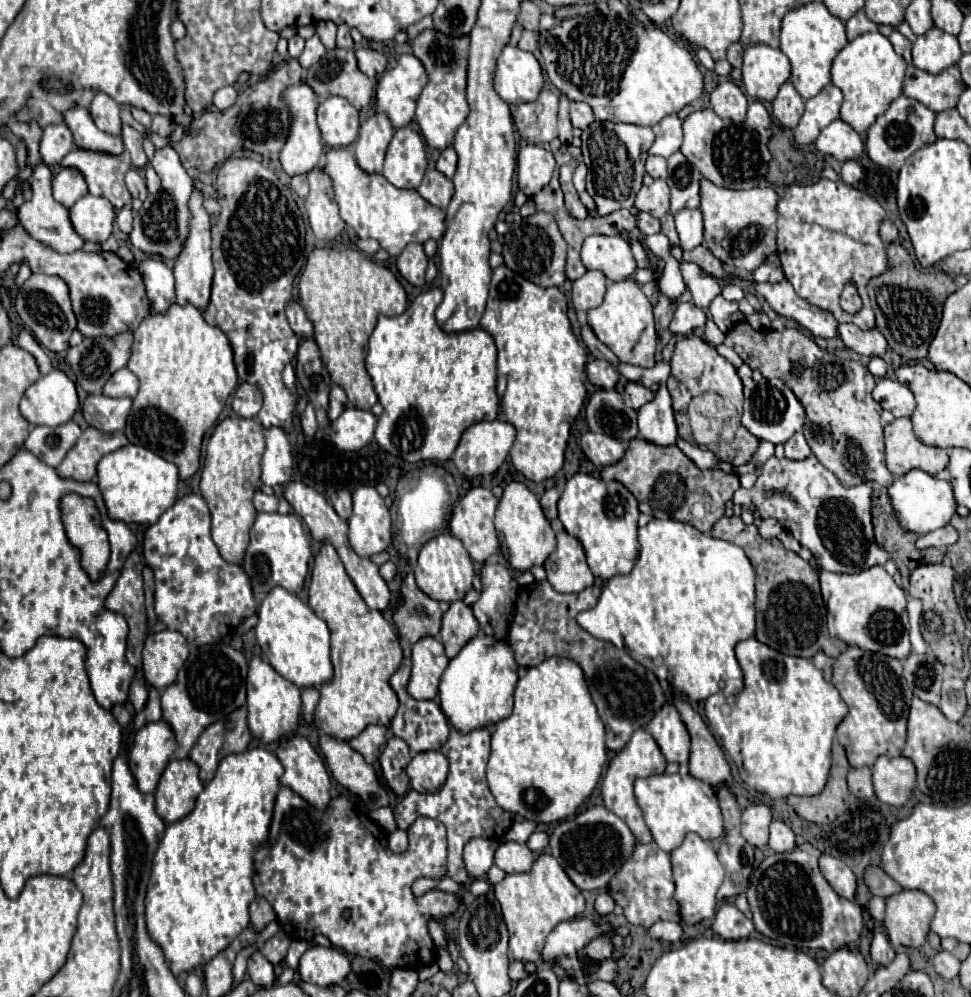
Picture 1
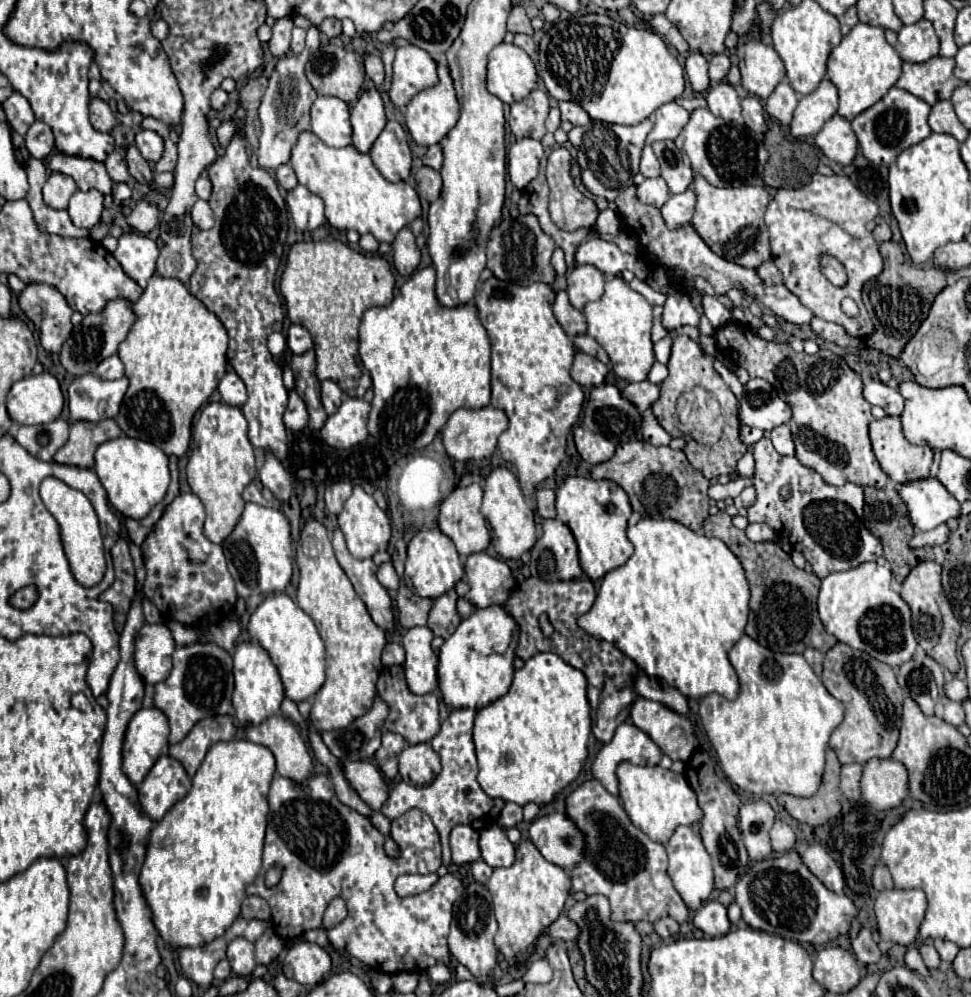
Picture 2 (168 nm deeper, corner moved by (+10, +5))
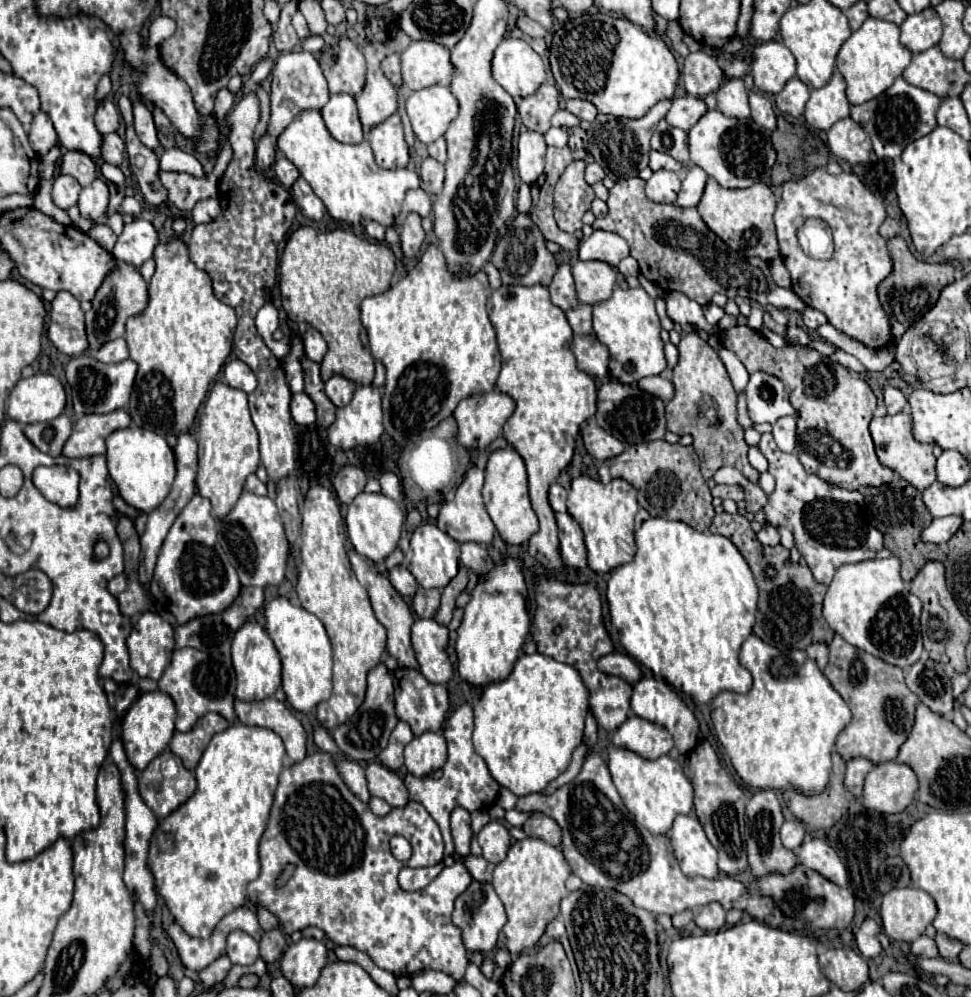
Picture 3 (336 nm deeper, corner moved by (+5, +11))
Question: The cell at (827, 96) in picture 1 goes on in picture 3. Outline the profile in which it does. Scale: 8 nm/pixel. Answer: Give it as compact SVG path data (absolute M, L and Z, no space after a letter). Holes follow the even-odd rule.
M834 71L832 79L824 87L812 89L810 99L806 103L806 109L804 109L806 123L816 127L816 129L826 131L838 119L848 117L850 103L846 99L844 89L846 89L846 81L838 71Z

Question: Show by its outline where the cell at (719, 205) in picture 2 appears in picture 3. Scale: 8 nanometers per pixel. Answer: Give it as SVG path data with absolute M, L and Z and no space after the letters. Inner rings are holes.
M712 177L708 179L704 195L698 203L698 213L702 215L706 225L730 249L746 257L760 257L764 261L770 261L780 255L776 227L772 221L774 209L776 209L776 199L766 183L754 183L752 187L746 187L746 189L726 189L726 187L720 187Z

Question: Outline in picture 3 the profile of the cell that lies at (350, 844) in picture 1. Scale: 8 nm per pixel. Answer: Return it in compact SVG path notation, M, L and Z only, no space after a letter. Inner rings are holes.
M318 751L308 755L304 761L286 767L280 773L280 783L274 795L268 827L260 839L260 877L248 885L248 897L252 903L260 903L280 919L280 929L290 935L302 931L308 925L320 927L334 945L350 945L370 955L370 959L394 973L396 977L412 977L420 971L444 971L456 981L464 979L468 965L466 947L460 937L460 929L452 925L450 915L454 911L454 899L464 893L472 881L470 871L464 863L444 867L442 873L424 889L408 893L398 885L398 873L404 863L396 861L390 853L390 837L402 835L412 845L412 857L408 867L436 865L444 855L444 841L438 823L426 813L422 803L410 801L406 807L394 807L386 817L376 817L366 803L352 795L352 791L340 779L336 765L328 753ZM286 863L294 863L296 871L282 889L274 887L276 875Z

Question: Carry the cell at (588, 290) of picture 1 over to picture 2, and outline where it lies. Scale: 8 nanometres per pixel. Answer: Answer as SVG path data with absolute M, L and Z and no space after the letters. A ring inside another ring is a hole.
M575 265L567 275L567 293L573 307L583 309L587 303L601 299L603 295L603 273L593 265Z

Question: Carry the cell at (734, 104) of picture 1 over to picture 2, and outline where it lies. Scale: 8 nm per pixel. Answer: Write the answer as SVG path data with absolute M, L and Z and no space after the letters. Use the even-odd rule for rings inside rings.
M727 81L711 85L705 99L713 115L723 117L725 121L741 121L741 99Z

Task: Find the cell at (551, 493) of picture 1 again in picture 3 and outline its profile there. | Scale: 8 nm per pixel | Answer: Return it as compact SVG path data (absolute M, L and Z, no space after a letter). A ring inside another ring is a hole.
M558 483L550 485L548 499L550 499L550 505L552 505L552 509L556 513L566 513L566 497L568 497L568 493L566 493L566 489L562 485L558 485Z

